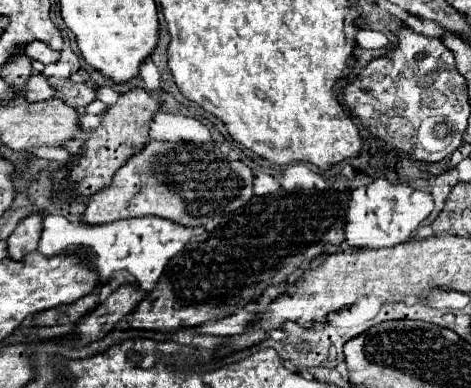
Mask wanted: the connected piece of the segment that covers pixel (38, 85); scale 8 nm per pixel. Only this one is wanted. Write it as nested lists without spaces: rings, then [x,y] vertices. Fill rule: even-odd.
[[[37,74],[27,80],[27,86],[25,86],[27,102],[41,102],[41,100],[49,100],[53,96],[57,96],[57,90],[53,90],[53,86],[49,86],[45,76]]]

